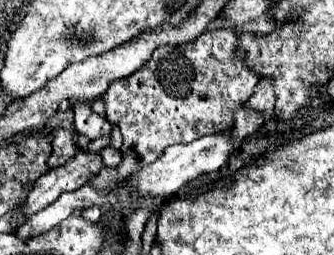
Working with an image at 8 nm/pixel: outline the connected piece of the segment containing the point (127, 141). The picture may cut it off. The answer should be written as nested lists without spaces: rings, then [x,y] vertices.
[[[223,27],[223,31],[207,29],[197,39],[181,45],[181,49],[183,51],[179,51],[179,45],[157,47],[147,65],[125,79],[113,81],[103,95],[107,103],[107,119],[117,125],[123,135],[123,163],[115,168],[104,167],[97,177],[89,181],[91,185],[99,187],[99,191],[107,191],[107,187],[111,187],[115,181],[123,181],[127,175],[153,163],[169,145],[191,143],[209,131],[213,133],[231,127],[233,111],[245,105],[253,95],[259,75],[255,75],[255,71],[247,71],[247,63],[243,63],[243,51],[239,51],[239,35],[235,35],[235,31],[227,31],[227,27]]]

